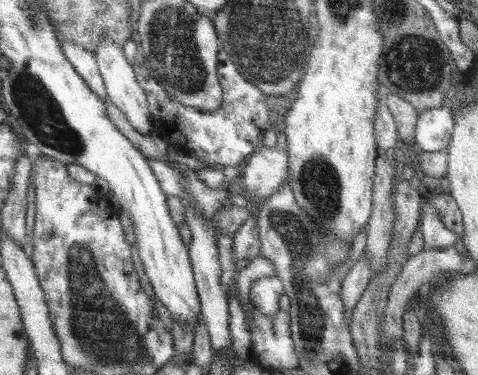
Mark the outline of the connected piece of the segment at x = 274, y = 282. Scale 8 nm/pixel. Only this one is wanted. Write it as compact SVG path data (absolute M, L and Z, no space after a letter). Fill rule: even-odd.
M277 276L260 277L251 284L246 299L250 299L250 303L263 315L276 315L281 295L283 287Z

